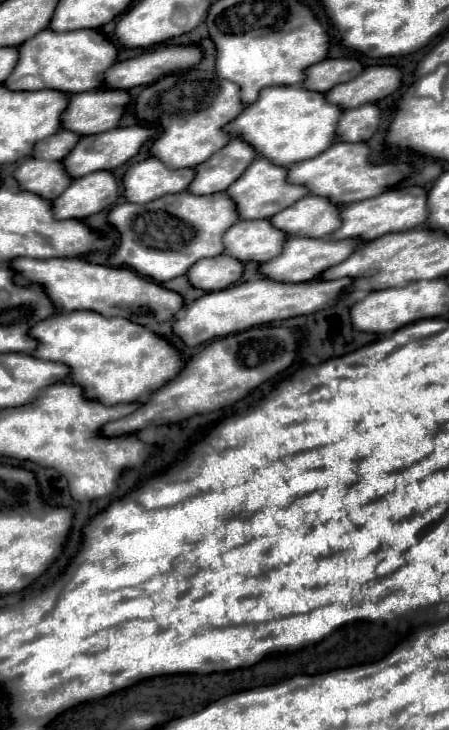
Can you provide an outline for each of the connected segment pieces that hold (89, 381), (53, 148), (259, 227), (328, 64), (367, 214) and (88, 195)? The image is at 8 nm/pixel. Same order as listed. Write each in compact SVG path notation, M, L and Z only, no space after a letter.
M61 311L37 323L31 335L39 341L33 357L69 365L71 379L85 389L87 397L103 405L145 399L161 383L169 383L185 363L183 353L155 331L129 323L129 319L105 319L103 315L93 315L93 311Z
M61 129L59 133L51 135L49 139L43 139L41 143L37 143L33 157L47 159L47 161L61 161L79 143L79 139L81 135L73 135L73 131Z
M269 219L257 221L237 221L223 237L225 253L249 263L259 261L265 263L277 255L281 255L285 241L289 235L271 225Z
M353 57L325 59L325 61L315 63L313 67L307 69L307 79L303 81L303 87L311 89L311 91L327 93L335 85L351 81L363 69L365 69L365 65L359 59L353 59Z
M413 185L413 187L391 189L383 195L351 203L341 211L343 225L333 233L333 239L359 237L363 241L373 241L387 233L399 233L399 231L409 231L413 227L421 227L425 225L425 195L427 191L423 187Z
M95 171L75 179L55 201L55 219L85 219L107 207L121 197L119 181L113 171Z

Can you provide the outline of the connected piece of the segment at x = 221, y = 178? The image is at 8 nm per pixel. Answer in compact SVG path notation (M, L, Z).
M231 139L227 147L215 153L209 161L197 165L197 175L189 185L189 191L195 195L209 195L217 191L227 191L243 173L253 159L257 159L253 147L245 147L241 139Z

